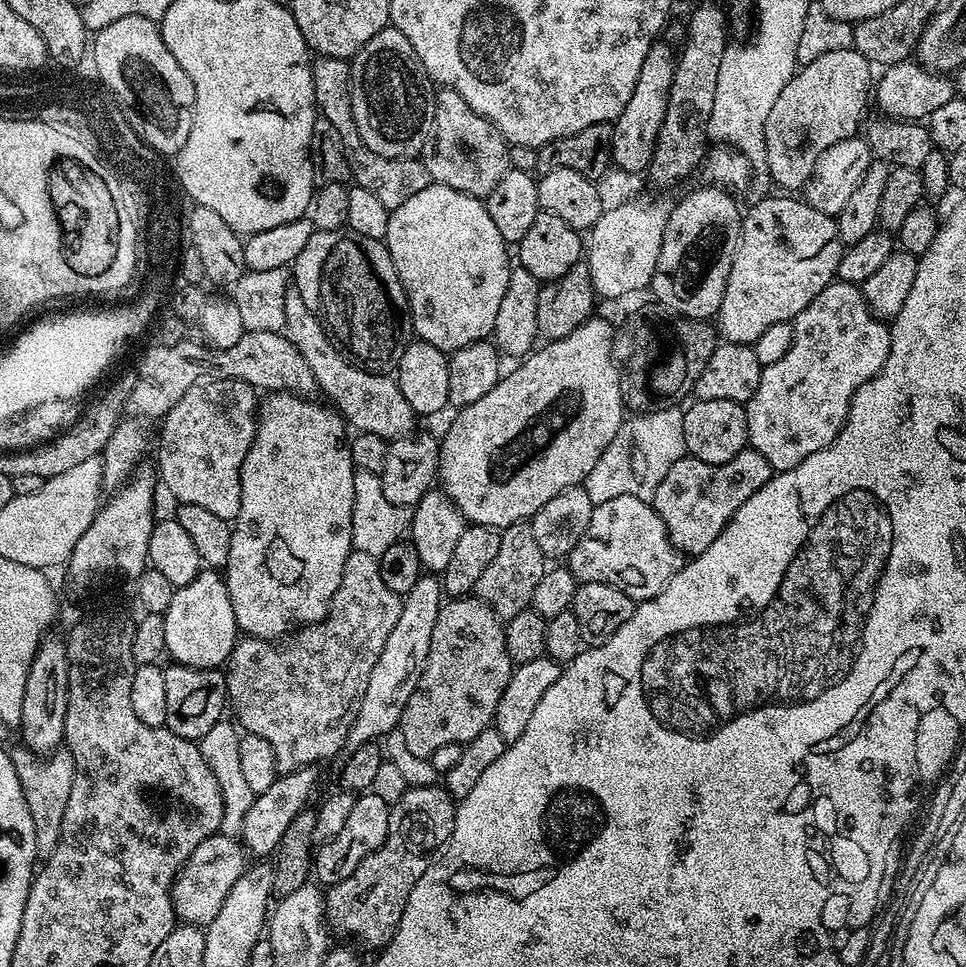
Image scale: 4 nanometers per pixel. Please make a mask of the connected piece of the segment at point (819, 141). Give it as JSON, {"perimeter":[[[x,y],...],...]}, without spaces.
{"perimeter":[[[851,47],[814,58],[814,62],[803,65],[782,86],[782,94],[778,94],[764,123],[768,178],[780,187],[777,189],[803,189],[812,179],[817,158],[834,146],[834,142],[849,140],[861,131],[864,107],[870,104],[872,72],[874,68],[868,59]]]}

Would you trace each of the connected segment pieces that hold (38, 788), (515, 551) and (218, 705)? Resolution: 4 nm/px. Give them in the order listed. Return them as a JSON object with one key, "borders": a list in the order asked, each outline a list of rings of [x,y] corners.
{"borders":[[[[17,746],[11,749],[12,765],[18,774],[18,782],[22,786],[22,798],[26,798],[26,806],[30,810],[30,818],[34,818],[34,846],[36,847],[37,857],[41,861],[48,860],[50,854],[58,846],[58,838],[62,834],[62,814],[66,814],[66,801],[70,798],[70,786],[74,782],[76,767],[74,758],[67,750],[57,750],[47,754],[37,754],[29,748]]],[[[531,523],[511,524],[500,532],[498,554],[490,566],[486,566],[482,578],[478,578],[474,589],[477,600],[488,604],[495,610],[501,621],[514,618],[523,608],[529,607],[534,598],[534,586],[538,586],[538,578],[546,571],[546,557],[538,550],[538,542],[534,542]]],[[[174,662],[164,668],[163,677],[166,683],[165,727],[179,737],[199,742],[203,736],[210,734],[214,722],[225,715],[226,705],[229,703],[227,675],[219,668],[186,667]]]]}

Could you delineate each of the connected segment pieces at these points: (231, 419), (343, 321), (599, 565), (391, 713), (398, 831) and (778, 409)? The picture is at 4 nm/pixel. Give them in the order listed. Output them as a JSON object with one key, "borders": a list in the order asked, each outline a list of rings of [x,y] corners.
{"borders":[[[[211,378],[190,386],[178,402],[174,402],[164,417],[160,428],[160,468],[158,476],[168,487],[170,495],[180,504],[202,506],[218,514],[218,518],[235,521],[240,505],[240,471],[242,462],[254,442],[258,392],[245,380],[213,380]]],[[[347,230],[313,231],[310,242],[306,242],[302,254],[298,254],[294,265],[294,286],[302,294],[302,302],[322,322],[324,333],[353,364],[367,372],[388,374],[395,369],[406,346],[414,339],[412,310],[408,306],[408,295],[398,278],[398,270],[388,253],[383,240],[362,238],[362,234]]],[[[633,496],[610,498],[610,502],[595,505],[590,514],[590,526],[586,534],[566,557],[566,567],[576,575],[577,581],[606,582],[637,602],[653,600],[685,563],[685,557],[670,542],[666,526],[658,513],[652,509],[651,503]]],[[[421,574],[418,582],[414,582],[414,590],[402,597],[402,614],[398,614],[398,622],[394,630],[390,630],[390,638],[386,638],[386,646],[382,646],[382,654],[378,654],[374,670],[370,670],[370,682],[366,682],[362,706],[358,706],[354,726],[348,735],[349,749],[369,743],[375,737],[372,735],[376,728],[381,728],[384,734],[399,729],[402,710],[406,710],[406,702],[410,702],[410,694],[414,694],[422,678],[422,670],[430,654],[430,634],[434,634],[434,622],[438,622],[441,603],[442,584],[432,574]]],[[[443,786],[433,787],[409,787],[406,794],[402,794],[399,804],[391,805],[390,822],[386,842],[374,854],[370,854],[350,878],[331,885],[326,892],[326,908],[329,915],[344,923],[344,928],[352,936],[361,936],[368,948],[383,950],[394,938],[396,927],[402,922],[402,910],[406,910],[406,902],[410,902],[410,890],[422,878],[422,874],[428,872],[434,857],[448,843],[450,834],[454,830],[454,818],[456,817],[457,801],[452,799],[447,788]]],[[[836,280],[825,286],[822,294],[818,294],[814,298],[814,302],[810,302],[810,306],[806,306],[806,310],[802,310],[796,315],[795,320],[791,321],[791,326],[794,330],[794,342],[790,342],[790,351],[779,362],[764,365],[762,378],[758,382],[758,390],[754,390],[754,398],[750,398],[746,405],[748,444],[751,451],[762,454],[762,458],[766,458],[766,462],[770,462],[773,473],[794,470],[794,466],[798,466],[798,462],[810,458],[810,454],[818,454],[818,450],[830,446],[834,442],[834,438],[838,438],[838,434],[848,417],[854,394],[863,384],[870,382],[870,378],[877,376],[886,362],[886,354],[890,354],[892,333],[889,325],[876,319],[876,315],[870,311],[868,303],[864,300],[863,291],[855,284],[847,284],[845,280]]]]}

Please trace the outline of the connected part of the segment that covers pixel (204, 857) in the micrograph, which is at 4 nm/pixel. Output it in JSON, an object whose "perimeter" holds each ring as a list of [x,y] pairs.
{"perimeter":[[[217,834],[198,842],[172,883],[172,905],[177,921],[197,926],[214,922],[214,918],[218,918],[218,910],[222,910],[222,902],[226,902],[226,894],[230,894],[230,886],[242,878],[249,864],[246,849],[239,839]]]}

